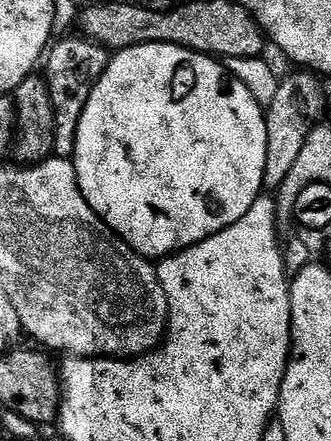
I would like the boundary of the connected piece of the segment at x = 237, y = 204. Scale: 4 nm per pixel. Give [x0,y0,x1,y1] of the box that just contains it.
[76,43,266,261]

